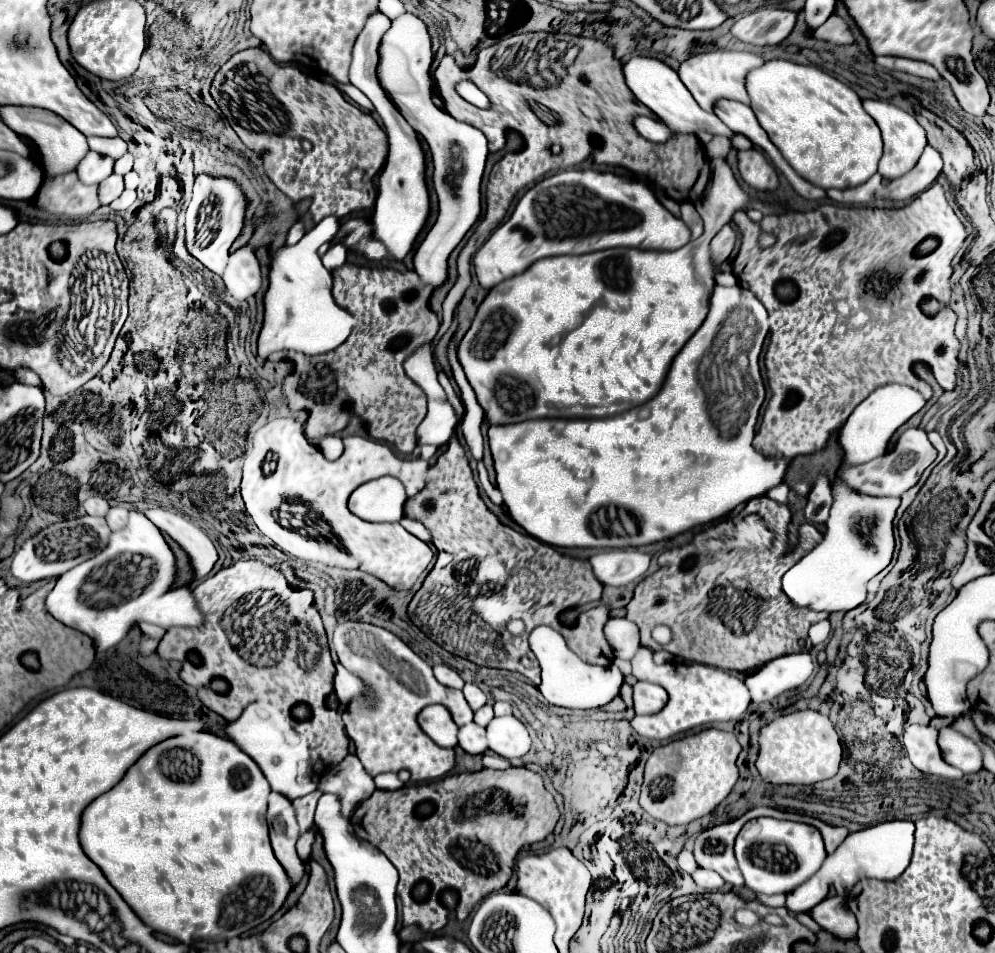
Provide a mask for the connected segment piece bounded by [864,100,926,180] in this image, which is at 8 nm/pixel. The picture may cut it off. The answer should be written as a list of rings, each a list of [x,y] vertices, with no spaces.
[[[864,100],[864,110],[876,120],[878,128],[882,130],[882,140],[884,140],[884,156],[880,158],[878,172],[886,180],[896,180],[904,176],[908,170],[912,170],[926,146],[926,132],[924,128],[916,122],[914,116],[904,112],[902,108],[886,102],[886,100]]]

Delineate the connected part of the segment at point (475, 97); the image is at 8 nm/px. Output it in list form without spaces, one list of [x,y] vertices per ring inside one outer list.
[[[460,82],[458,84],[458,94],[466,100],[466,102],[470,102],[470,104],[474,104],[474,106],[488,106],[488,98],[480,92],[480,88],[478,86],[474,86],[472,82]]]

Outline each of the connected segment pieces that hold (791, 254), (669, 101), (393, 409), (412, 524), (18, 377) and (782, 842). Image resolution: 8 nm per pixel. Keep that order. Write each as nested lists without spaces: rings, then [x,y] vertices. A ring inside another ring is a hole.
[[[932,184],[924,192],[920,192],[920,196],[916,196],[908,206],[890,210],[824,204],[812,212],[764,216],[762,222],[752,222],[744,210],[734,212],[732,222],[742,232],[742,246],[732,262],[732,272],[738,284],[750,290],[770,314],[766,372],[768,384],[772,388],[772,400],[754,438],[754,448],[760,454],[770,458],[796,458],[826,448],[832,432],[838,434],[852,410],[876,388],[890,382],[908,384],[926,394],[926,398],[932,398],[930,384],[918,378],[914,372],[914,364],[918,362],[932,370],[936,382],[944,390],[956,388],[960,372],[960,340],[954,336],[956,314],[948,308],[952,276],[950,262],[960,250],[968,232],[948,204],[940,184]],[[924,192],[932,194],[928,202],[924,202]],[[762,232],[774,234],[776,244],[770,248],[760,248],[758,236]],[[802,236],[806,236],[806,242],[800,244],[798,238]],[[928,236],[938,238],[938,248],[934,250],[936,284],[932,280],[924,282],[924,256],[914,252],[914,248]],[[876,274],[884,278],[884,290],[872,286],[872,278]],[[924,290],[936,292],[936,296],[924,294]],[[924,298],[942,302],[942,308],[936,316],[926,316],[920,310],[920,302]]]
[[[636,56],[636,58],[630,58],[626,64],[624,64],[624,74],[628,76],[628,86],[630,90],[636,94],[636,98],[648,106],[658,118],[660,122],[656,120],[650,120],[646,116],[638,116],[634,118],[634,128],[640,136],[644,136],[646,140],[656,140],[656,142],[666,142],[674,132],[684,132],[684,134],[697,134],[698,139],[702,144],[707,144],[711,139],[711,134],[722,134],[722,136],[734,136],[726,124],[722,124],[722,120],[710,112],[704,112],[696,100],[692,98],[692,94],[688,92],[688,88],[678,80],[678,74],[666,66],[664,62],[656,60],[656,58],[642,58],[642,56]]]
[[[344,264],[332,272],[334,288],[332,296],[338,306],[348,312],[356,312],[362,318],[362,332],[356,338],[348,338],[340,348],[322,356],[306,356],[300,352],[276,352],[270,360],[290,360],[294,370],[284,378],[282,390],[288,400],[290,410],[306,410],[310,414],[304,424],[308,440],[320,440],[332,432],[342,432],[350,424],[350,416],[358,416],[374,440],[382,440],[398,448],[402,454],[410,454],[416,448],[416,428],[426,416],[426,394],[416,386],[404,372],[404,360],[416,352],[416,348],[432,342],[438,332],[438,318],[430,310],[432,288],[420,284],[418,274],[414,272],[394,272],[386,268],[366,268]]]
[[[404,516],[404,518],[400,520],[400,524],[402,524],[410,534],[414,534],[416,538],[420,538],[422,542],[430,542],[430,532],[428,532],[428,528],[426,528],[422,522]]]
[[[16,368],[16,370],[12,372],[12,376],[14,376],[14,380],[16,380],[16,382],[20,382],[20,384],[42,386],[42,382],[40,382],[38,374],[34,374],[30,368]]]
[[[776,818],[750,820],[736,838],[736,858],[746,886],[764,894],[788,894],[806,882],[824,862],[826,850],[820,832],[814,826],[786,822]]]

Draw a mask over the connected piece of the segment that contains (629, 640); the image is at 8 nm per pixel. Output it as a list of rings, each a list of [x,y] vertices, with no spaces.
[[[610,618],[604,628],[604,634],[606,634],[606,640],[610,642],[610,646],[614,648],[616,658],[632,660],[632,656],[640,648],[638,628],[628,618]]]

